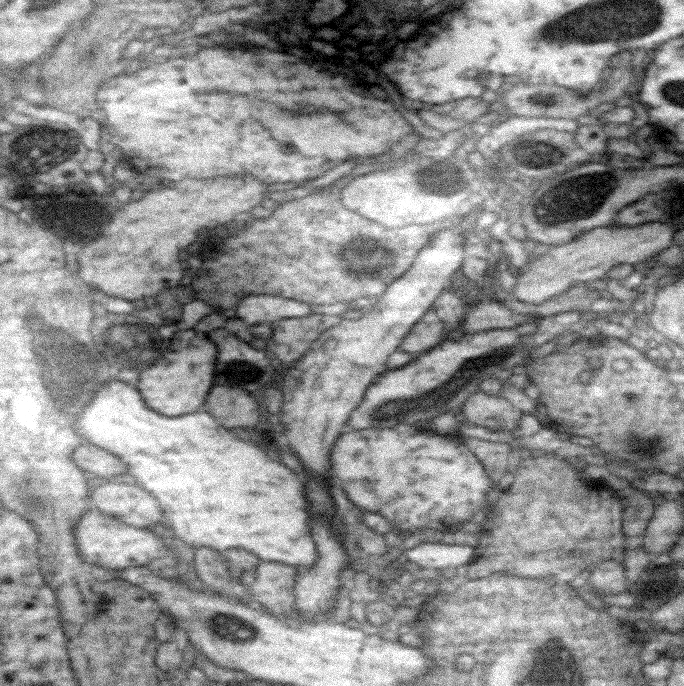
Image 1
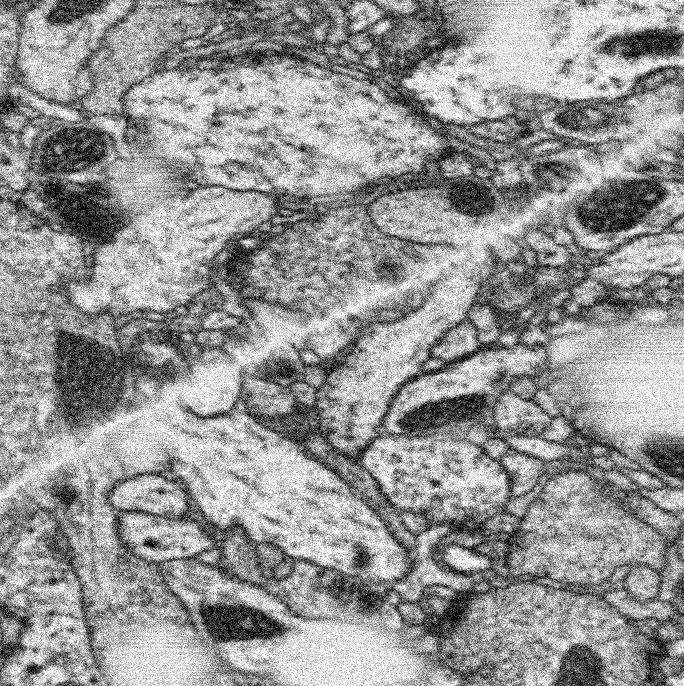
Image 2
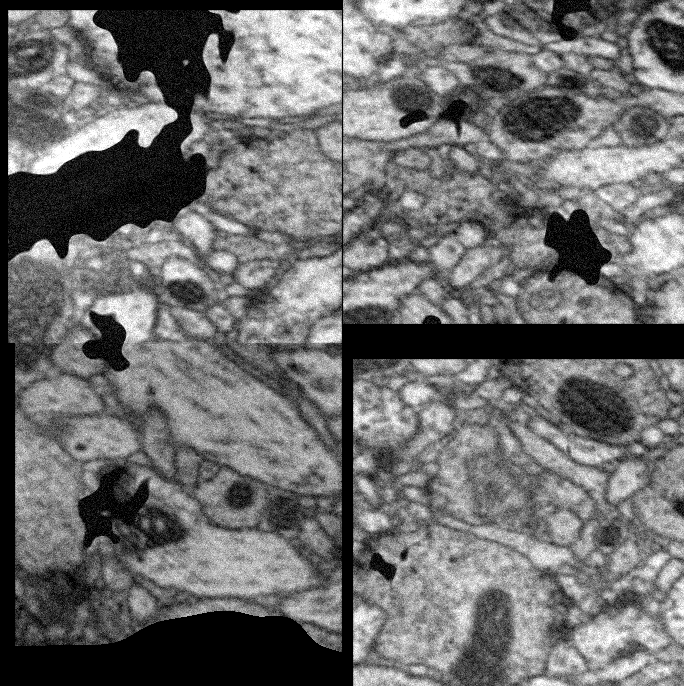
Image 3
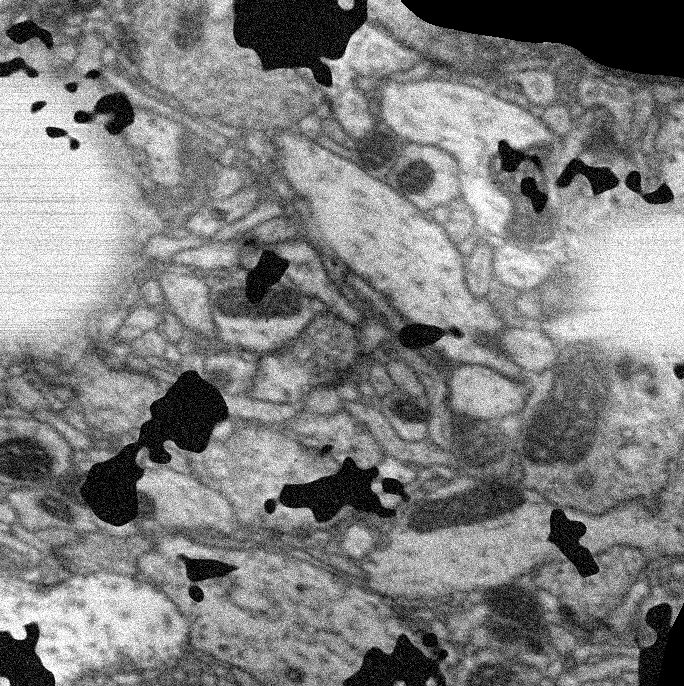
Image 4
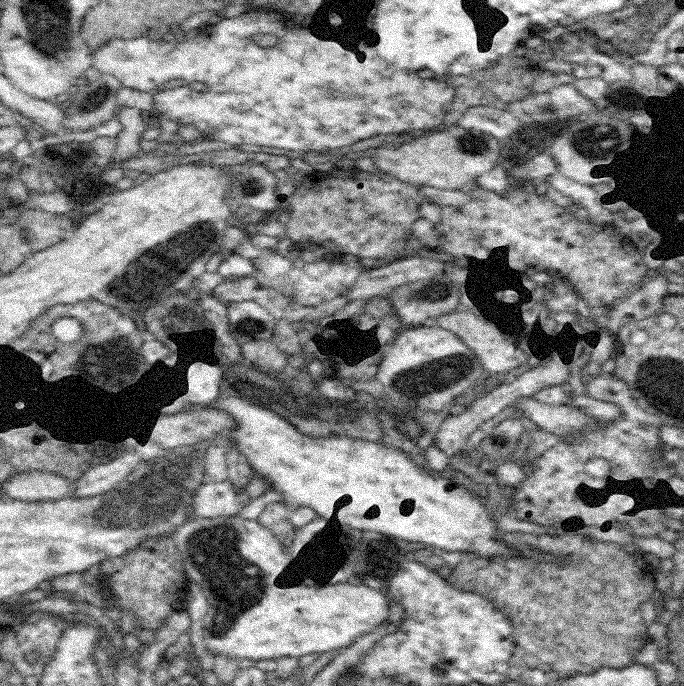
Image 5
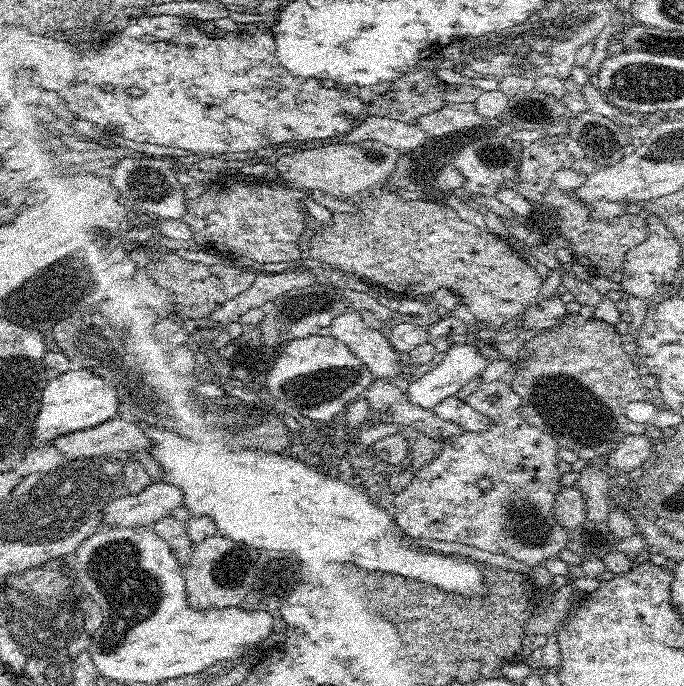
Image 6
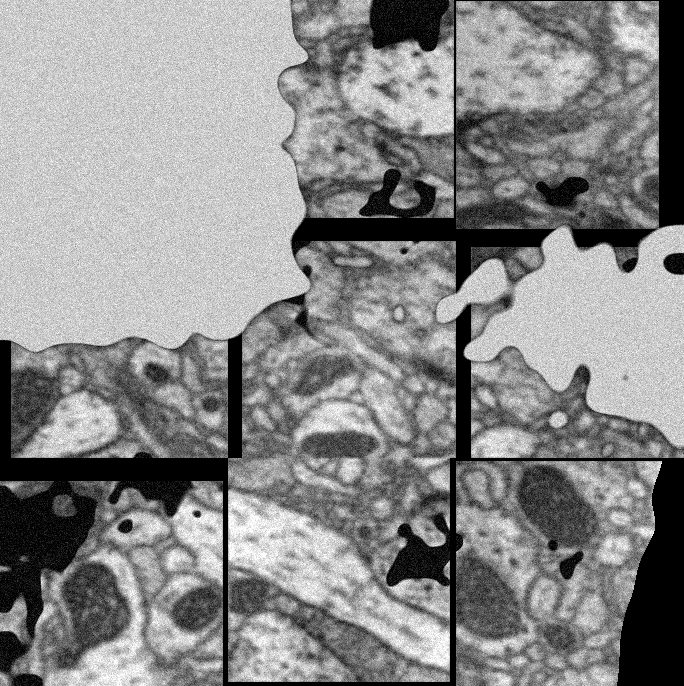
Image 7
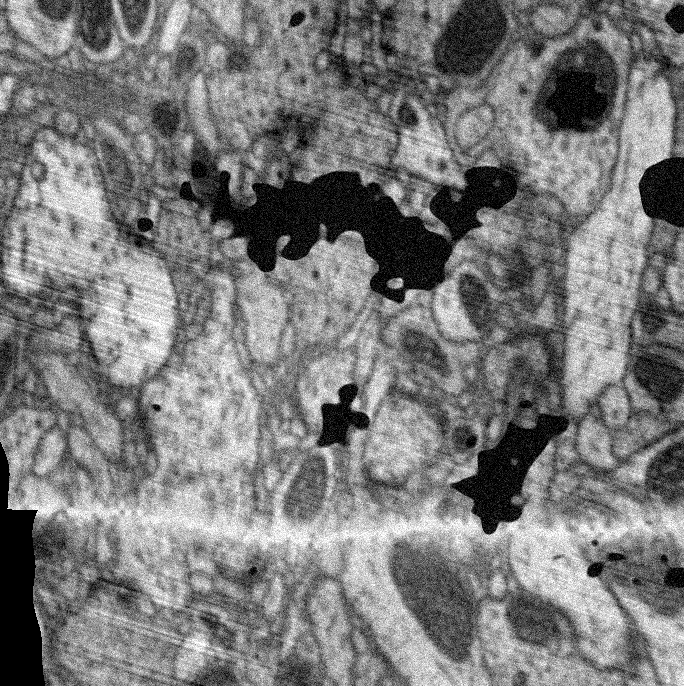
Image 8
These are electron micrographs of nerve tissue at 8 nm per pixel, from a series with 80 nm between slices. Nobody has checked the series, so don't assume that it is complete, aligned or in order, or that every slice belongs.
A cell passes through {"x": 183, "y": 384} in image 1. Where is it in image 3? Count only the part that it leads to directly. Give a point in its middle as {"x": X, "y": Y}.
{"x": 125, "y": 320}

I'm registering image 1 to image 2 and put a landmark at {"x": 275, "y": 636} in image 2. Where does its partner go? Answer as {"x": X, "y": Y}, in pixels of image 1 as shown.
{"x": 245, "y": 637}

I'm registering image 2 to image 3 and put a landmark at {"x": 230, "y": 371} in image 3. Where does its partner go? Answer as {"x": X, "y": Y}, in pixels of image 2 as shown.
{"x": 304, "y": 462}

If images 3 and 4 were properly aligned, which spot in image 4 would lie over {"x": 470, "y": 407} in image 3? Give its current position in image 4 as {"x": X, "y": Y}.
{"x": 158, "y": 230}

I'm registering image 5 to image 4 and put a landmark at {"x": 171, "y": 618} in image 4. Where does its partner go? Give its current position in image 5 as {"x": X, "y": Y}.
{"x": 402, "y": 48}

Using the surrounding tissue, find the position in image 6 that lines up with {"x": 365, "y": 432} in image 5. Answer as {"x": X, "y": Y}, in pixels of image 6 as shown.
{"x": 257, "y": 438}

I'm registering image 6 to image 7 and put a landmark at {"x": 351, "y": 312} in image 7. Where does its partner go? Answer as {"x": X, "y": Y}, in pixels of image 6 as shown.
{"x": 305, "y": 250}

